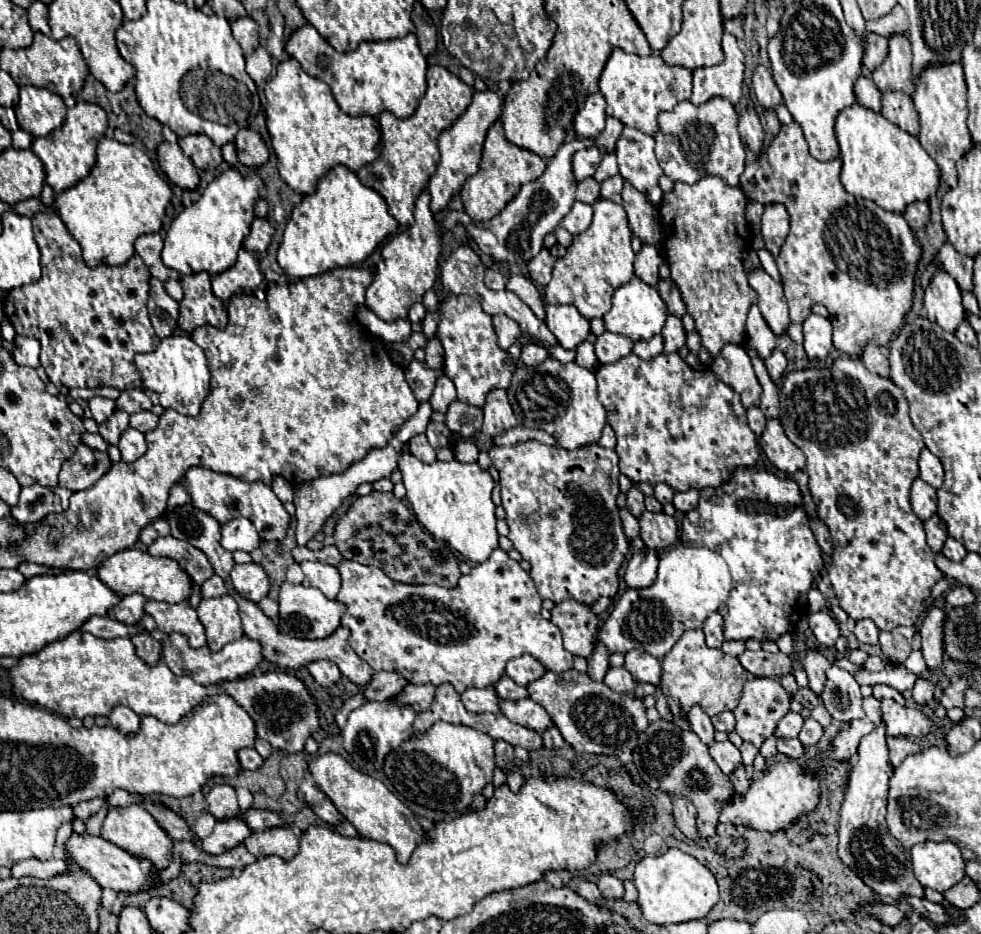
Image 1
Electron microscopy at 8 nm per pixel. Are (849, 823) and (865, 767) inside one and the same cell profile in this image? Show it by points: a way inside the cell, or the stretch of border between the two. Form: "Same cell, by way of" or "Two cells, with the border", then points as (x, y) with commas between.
Same cell, by way of (856, 795)

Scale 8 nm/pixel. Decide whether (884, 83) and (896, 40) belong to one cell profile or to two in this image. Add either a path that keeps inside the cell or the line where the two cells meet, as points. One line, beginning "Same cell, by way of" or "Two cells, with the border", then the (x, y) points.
Same cell, by way of (894, 77)

